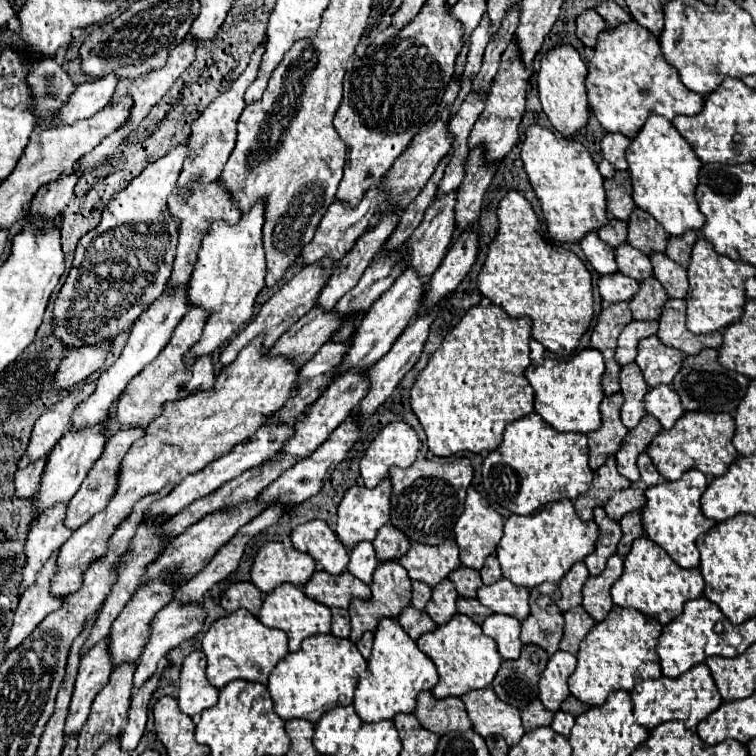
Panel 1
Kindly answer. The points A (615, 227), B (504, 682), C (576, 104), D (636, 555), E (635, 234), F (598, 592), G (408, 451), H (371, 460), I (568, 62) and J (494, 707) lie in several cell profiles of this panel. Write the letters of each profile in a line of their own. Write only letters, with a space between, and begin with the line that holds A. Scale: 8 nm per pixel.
A
B
C I
D
E
F
G H
J

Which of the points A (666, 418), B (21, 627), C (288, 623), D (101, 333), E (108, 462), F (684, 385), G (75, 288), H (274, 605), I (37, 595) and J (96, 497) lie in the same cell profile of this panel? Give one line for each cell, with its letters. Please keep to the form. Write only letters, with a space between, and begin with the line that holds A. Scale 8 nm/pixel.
A
B I
C H
D G
E J
F

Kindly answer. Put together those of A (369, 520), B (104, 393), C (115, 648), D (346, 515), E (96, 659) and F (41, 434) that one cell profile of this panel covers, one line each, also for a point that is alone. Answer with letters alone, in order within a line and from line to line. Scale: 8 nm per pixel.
A D
B
C
E
F

